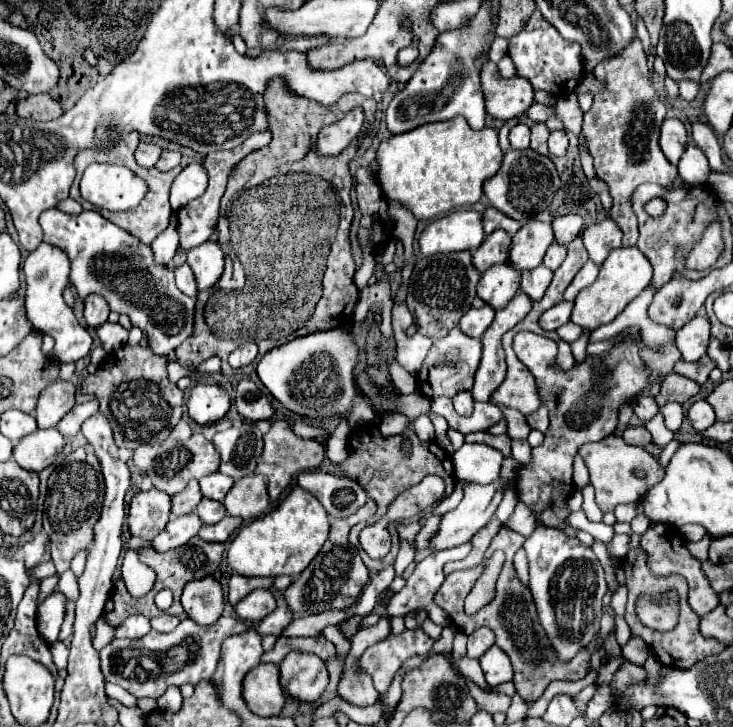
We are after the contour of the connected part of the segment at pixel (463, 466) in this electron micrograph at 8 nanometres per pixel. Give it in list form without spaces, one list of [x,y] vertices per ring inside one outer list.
[[[463,444],[455,454],[455,477],[459,481],[491,484],[499,478],[503,454],[487,444]]]

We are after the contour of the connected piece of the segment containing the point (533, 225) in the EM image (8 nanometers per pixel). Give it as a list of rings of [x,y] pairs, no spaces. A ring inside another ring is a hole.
[[[529,220],[515,234],[509,248],[509,264],[523,272],[533,270],[543,262],[543,256],[553,242],[553,230],[549,222]]]

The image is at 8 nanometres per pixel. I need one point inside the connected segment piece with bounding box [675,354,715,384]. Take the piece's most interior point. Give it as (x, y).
(699, 371)

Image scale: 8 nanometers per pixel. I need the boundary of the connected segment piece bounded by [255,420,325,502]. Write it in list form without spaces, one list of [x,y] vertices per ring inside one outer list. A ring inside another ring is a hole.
[[[275,420],[269,428],[269,432],[263,436],[265,448],[261,454],[261,462],[257,462],[257,474],[267,476],[269,480],[269,498],[275,502],[283,490],[291,484],[291,480],[307,470],[317,470],[325,458],[325,448],[319,440],[305,440],[293,434],[287,420]]]

